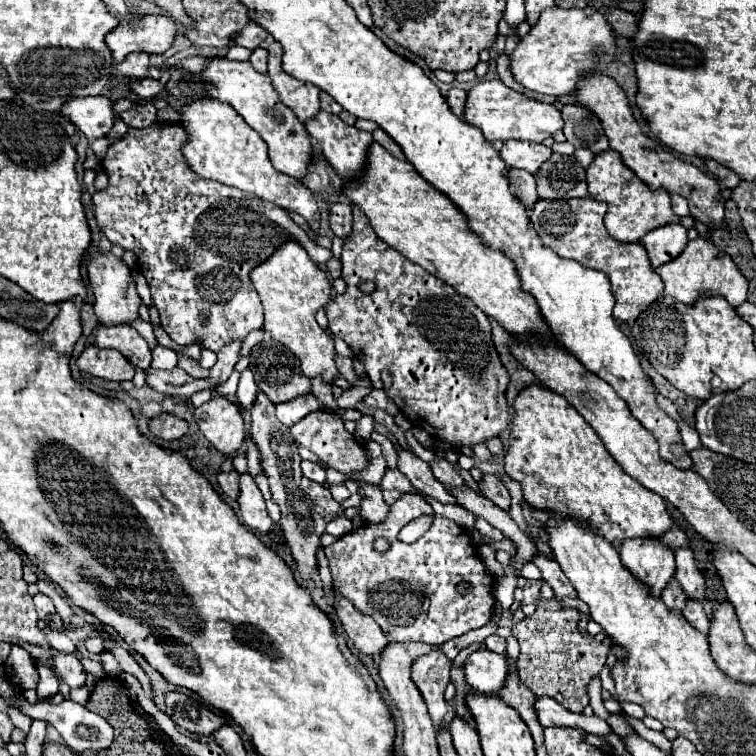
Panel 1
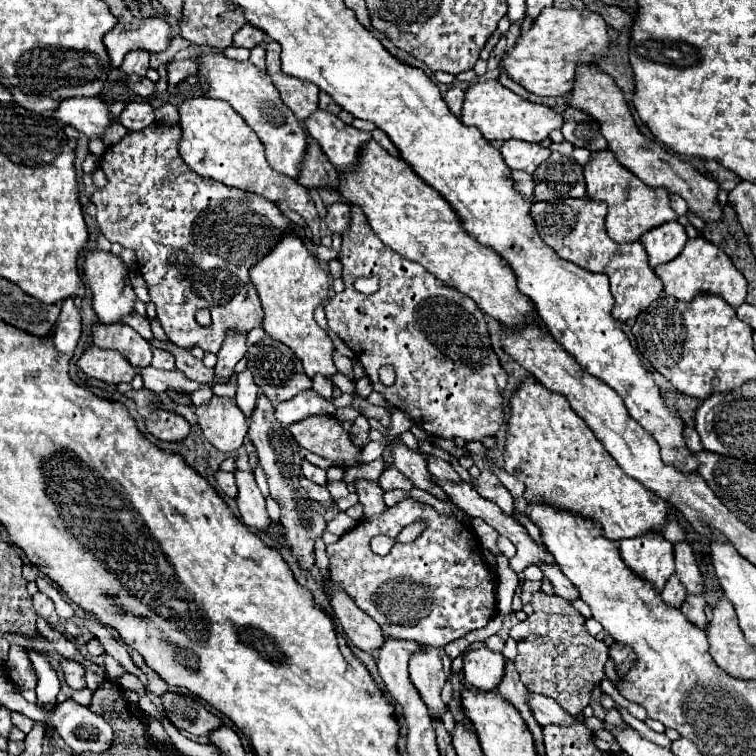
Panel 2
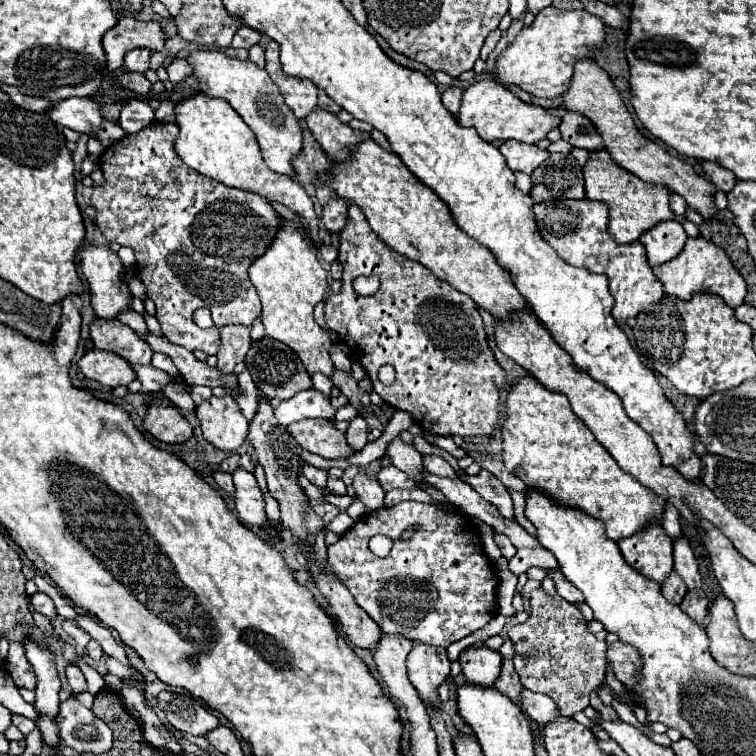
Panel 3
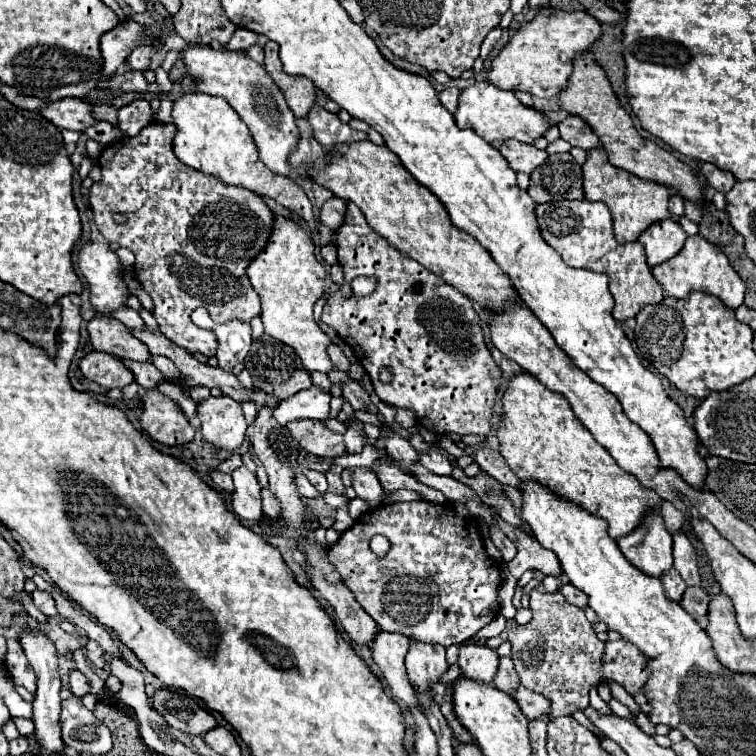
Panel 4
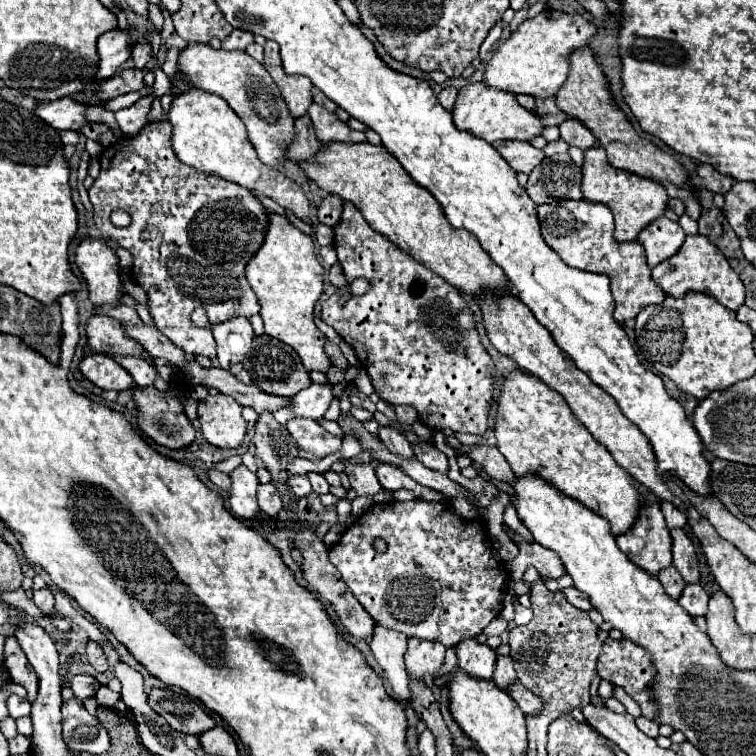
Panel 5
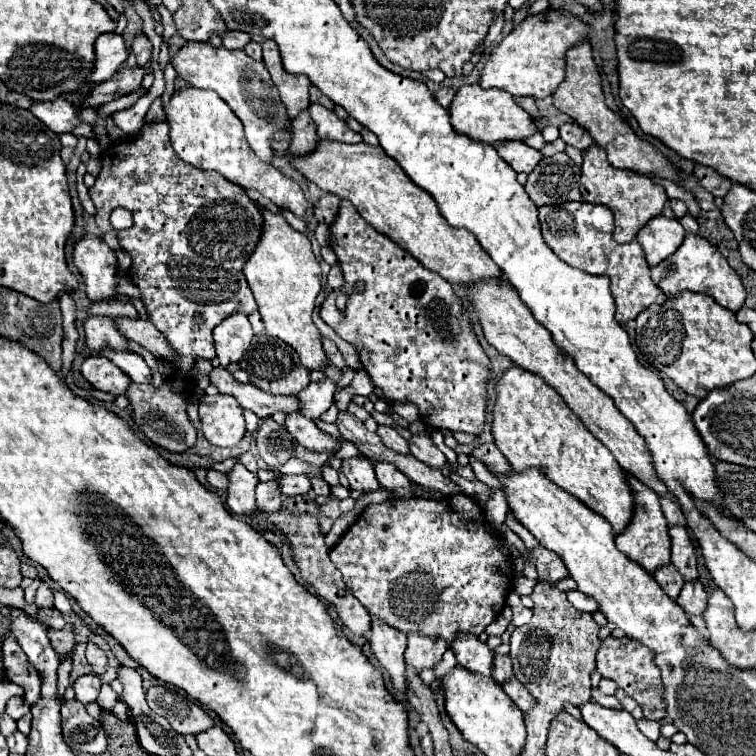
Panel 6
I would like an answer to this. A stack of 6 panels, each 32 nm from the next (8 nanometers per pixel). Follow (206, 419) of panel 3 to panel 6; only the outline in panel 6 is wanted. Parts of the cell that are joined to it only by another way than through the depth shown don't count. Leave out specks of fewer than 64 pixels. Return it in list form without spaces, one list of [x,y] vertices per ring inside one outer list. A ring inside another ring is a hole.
[[[204,396],[200,400],[200,422],[204,438],[214,446],[238,446],[246,434],[242,406],[234,396]]]

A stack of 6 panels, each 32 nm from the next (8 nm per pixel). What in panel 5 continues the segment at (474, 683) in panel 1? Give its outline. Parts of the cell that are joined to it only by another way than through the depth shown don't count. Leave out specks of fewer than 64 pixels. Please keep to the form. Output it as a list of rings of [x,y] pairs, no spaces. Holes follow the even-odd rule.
[[[476,638],[462,640],[458,646],[458,668],[472,678],[492,680],[496,666],[496,652]]]

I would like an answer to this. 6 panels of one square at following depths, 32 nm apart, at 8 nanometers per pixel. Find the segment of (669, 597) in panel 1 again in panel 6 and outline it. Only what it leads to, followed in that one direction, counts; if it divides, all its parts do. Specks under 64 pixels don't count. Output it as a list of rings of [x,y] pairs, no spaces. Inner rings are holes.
[[[668,564],[668,566],[662,566],[654,572],[654,580],[662,586],[662,590],[670,596],[670,598],[678,598],[682,586],[684,586],[684,580],[682,580],[682,574],[674,568],[674,564]]]

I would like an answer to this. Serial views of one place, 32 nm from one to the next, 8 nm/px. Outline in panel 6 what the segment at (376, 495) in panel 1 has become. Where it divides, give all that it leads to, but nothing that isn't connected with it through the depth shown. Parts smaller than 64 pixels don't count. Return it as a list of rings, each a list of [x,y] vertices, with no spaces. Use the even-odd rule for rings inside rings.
[[[350,458],[342,462],[342,472],[346,474],[350,488],[356,488],[362,494],[376,492],[380,488],[376,474],[374,474],[374,464],[366,458]]]

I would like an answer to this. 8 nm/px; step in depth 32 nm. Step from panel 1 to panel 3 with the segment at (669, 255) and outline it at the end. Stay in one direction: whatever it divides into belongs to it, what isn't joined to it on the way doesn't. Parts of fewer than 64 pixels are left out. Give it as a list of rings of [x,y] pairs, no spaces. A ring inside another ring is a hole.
[[[676,220],[662,222],[640,236],[640,242],[644,244],[646,254],[648,254],[648,264],[652,268],[678,256],[678,252],[684,248],[686,240],[688,240],[688,236],[686,236],[682,224]]]

